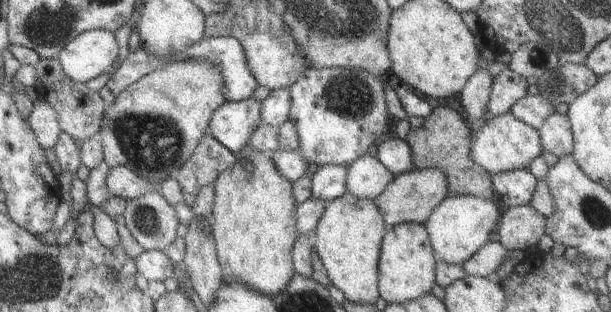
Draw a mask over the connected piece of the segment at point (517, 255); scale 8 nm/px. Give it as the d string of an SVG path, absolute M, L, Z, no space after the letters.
M491 242L478 248L470 258L462 262L461 268L465 275L476 277L488 277L495 273L496 268L502 264L502 260L512 260L514 268L523 260L523 252L520 250L508 251L500 242Z

